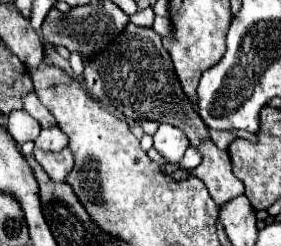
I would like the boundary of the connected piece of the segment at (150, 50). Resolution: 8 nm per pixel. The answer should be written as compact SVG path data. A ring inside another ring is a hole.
M128 22L126 28L104 50L94 54L92 58L84 58L84 82L94 100L114 106L126 118L166 122L180 128L188 136L190 146L202 154L202 162L194 170L177 170L172 174L174 180L186 180L190 176L200 178L216 204L228 202L230 198L244 192L242 182L232 172L230 156L218 150L216 144L210 140L208 126L202 122L194 104L184 94L174 72L172 58L162 46L160 34L154 32L154 28L142 28ZM186 110L190 110L190 114Z

